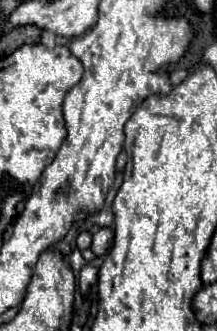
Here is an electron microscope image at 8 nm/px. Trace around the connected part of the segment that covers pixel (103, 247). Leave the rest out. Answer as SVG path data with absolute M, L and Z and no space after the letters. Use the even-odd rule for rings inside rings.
M103 227L93 235L93 243L91 243L91 251L101 257L111 249L113 243L113 227Z

